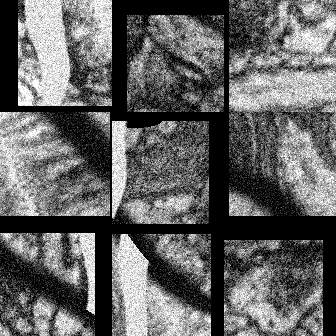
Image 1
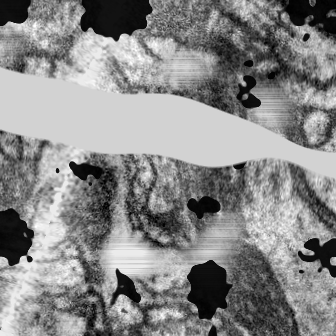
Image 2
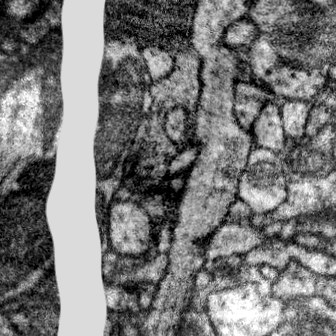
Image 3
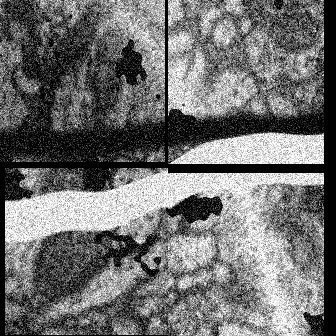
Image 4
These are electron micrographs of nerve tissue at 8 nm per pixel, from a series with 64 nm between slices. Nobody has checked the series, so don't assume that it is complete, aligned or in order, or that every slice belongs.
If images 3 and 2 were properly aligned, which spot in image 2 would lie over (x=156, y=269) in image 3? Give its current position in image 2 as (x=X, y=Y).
(x=145, y=296)

